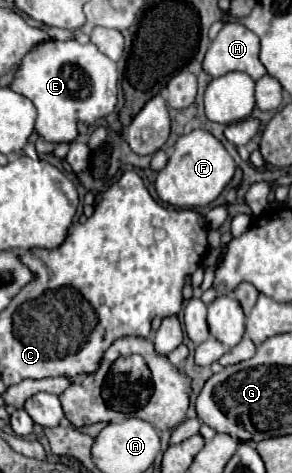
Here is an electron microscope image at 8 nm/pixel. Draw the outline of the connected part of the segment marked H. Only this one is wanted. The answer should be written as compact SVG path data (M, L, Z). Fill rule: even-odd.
M228 22L210 44L202 66L214 78L240 70L254 80L260 80L266 74L266 68L258 60L258 50L258 36L254 32L240 22Z

